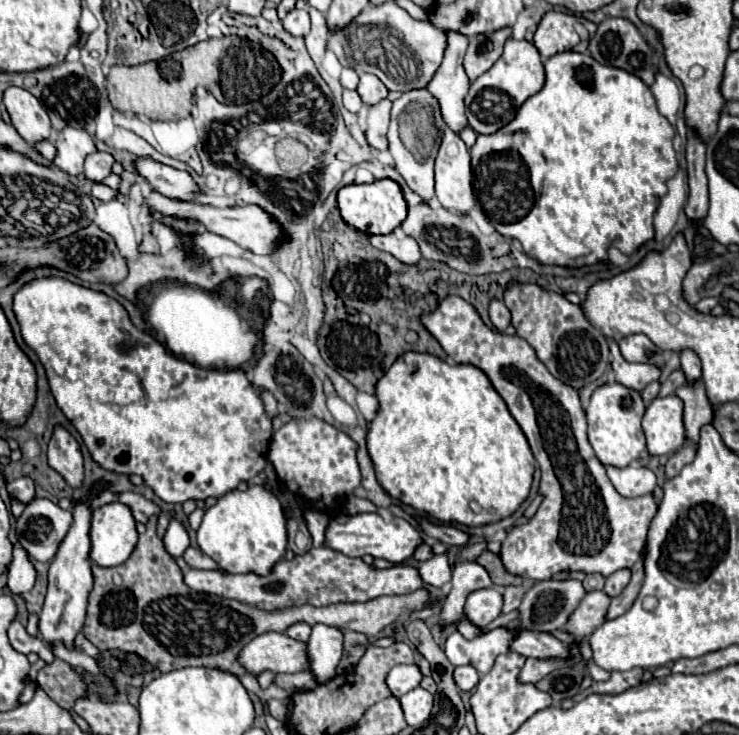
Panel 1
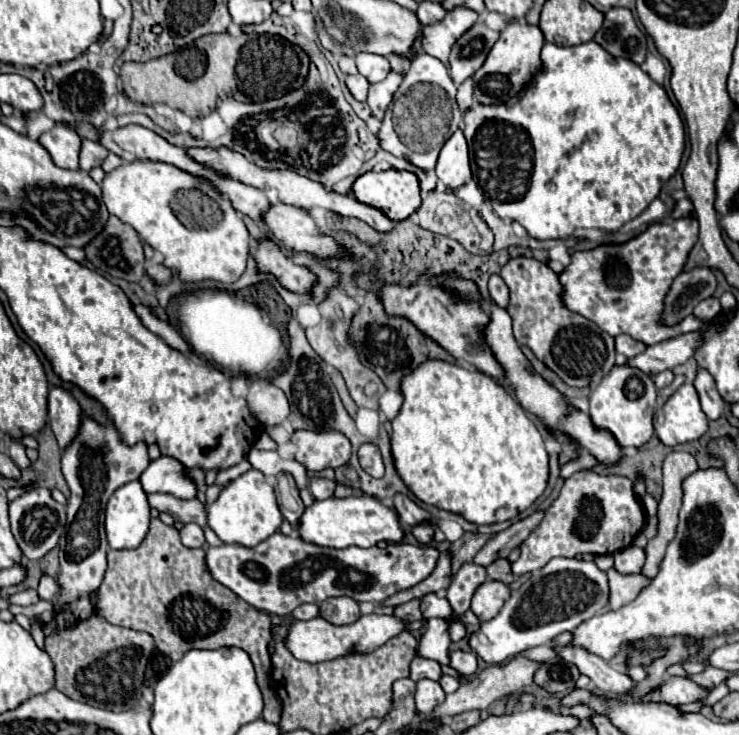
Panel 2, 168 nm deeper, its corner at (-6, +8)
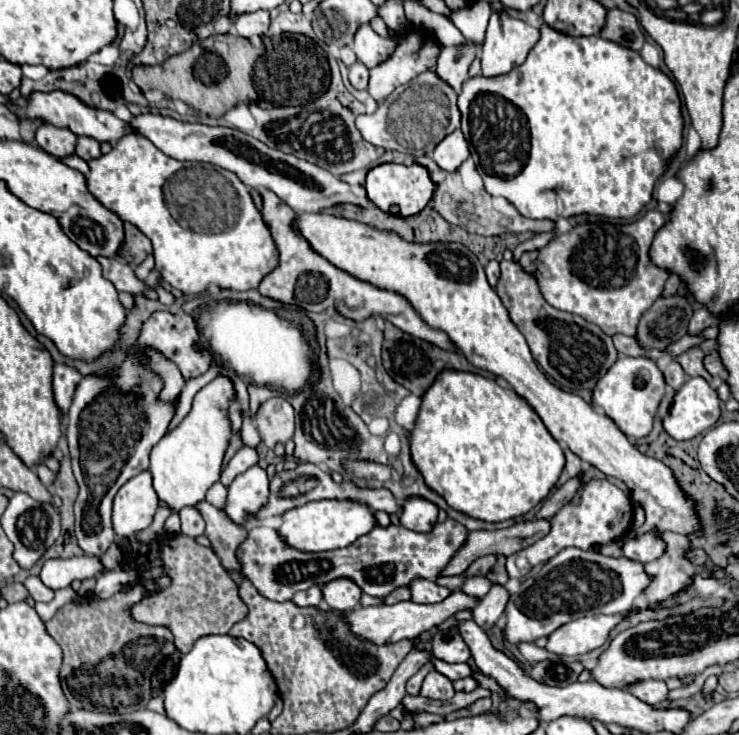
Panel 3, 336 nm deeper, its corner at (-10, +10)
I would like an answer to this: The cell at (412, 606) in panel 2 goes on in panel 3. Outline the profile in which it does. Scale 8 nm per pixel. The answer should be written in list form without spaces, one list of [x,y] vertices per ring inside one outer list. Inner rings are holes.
[[[399,587],[399,589],[395,589],[389,597],[385,597],[385,603],[387,603],[387,605],[395,605],[397,601],[409,601],[409,599],[411,599],[409,587]]]

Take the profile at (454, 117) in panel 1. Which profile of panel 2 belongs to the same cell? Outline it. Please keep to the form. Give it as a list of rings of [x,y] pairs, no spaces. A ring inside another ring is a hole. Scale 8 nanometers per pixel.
[[[457,7],[449,11],[439,23],[423,27],[423,51],[437,57],[441,63],[447,65],[447,55],[451,53],[451,43],[459,39],[473,23],[477,21],[477,13],[471,9]]]

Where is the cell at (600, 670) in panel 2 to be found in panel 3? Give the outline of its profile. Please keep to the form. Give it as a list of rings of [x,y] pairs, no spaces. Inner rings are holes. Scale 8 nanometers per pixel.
[[[637,681],[627,685],[627,691],[651,705],[657,705],[667,697],[667,685],[663,681]]]

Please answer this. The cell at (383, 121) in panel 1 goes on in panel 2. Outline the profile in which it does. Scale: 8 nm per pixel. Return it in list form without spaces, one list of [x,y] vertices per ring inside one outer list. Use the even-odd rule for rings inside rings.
[[[389,71],[389,75],[379,81],[379,83],[373,83],[369,87],[369,97],[367,97],[367,103],[371,107],[371,113],[377,117],[377,119],[383,119],[383,111],[387,109],[387,105],[391,103],[393,99],[393,93],[397,91],[399,83],[403,81],[403,77],[395,71]]]

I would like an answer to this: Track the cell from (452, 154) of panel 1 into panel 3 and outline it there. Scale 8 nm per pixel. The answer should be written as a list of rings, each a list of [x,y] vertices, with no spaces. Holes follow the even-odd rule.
[[[461,129],[453,131],[447,135],[433,151],[433,161],[443,169],[443,171],[457,171],[465,159],[469,159],[469,145],[467,139],[463,137]]]

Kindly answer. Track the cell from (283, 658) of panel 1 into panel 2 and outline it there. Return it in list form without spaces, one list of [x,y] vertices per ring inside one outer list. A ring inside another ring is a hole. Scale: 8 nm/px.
[[[369,613],[369,615],[361,615],[357,621],[349,625],[333,625],[325,621],[323,617],[315,617],[309,621],[295,621],[289,627],[285,645],[297,659],[307,661],[307,663],[321,663],[321,661],[345,657],[351,653],[361,653],[361,655],[373,653],[375,649],[379,649],[381,645],[385,645],[389,639],[397,637],[405,629],[407,629],[407,623],[395,615]]]

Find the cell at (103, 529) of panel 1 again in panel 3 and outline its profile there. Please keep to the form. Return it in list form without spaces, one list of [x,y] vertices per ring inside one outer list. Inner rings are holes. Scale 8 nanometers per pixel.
[[[143,471],[127,481],[113,501],[113,529],[121,539],[127,539],[147,529],[157,511],[159,499],[151,485],[151,473]]]

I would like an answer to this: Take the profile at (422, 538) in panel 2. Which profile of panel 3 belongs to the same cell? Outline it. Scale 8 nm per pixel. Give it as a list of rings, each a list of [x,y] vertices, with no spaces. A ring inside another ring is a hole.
[[[411,497],[403,503],[401,513],[401,525],[417,531],[417,533],[429,533],[437,521],[437,507],[431,501]]]

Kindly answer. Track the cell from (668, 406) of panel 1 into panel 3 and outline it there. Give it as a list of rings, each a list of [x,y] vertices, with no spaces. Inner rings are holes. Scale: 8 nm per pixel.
[[[693,377],[677,391],[663,427],[677,441],[693,439],[717,423],[719,405],[715,389],[703,377]]]

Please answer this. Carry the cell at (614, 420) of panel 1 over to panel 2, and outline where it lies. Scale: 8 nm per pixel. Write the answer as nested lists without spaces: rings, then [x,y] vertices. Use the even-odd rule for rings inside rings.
[[[615,365],[589,395],[589,417],[595,427],[611,431],[623,449],[641,447],[653,435],[655,399],[657,387],[647,373],[631,365]]]

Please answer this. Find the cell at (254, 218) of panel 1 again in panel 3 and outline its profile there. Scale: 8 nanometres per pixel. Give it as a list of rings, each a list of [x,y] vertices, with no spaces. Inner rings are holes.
[[[297,213],[293,229],[315,253],[335,267],[375,287],[407,297],[415,311],[431,327],[445,331],[475,367],[503,377],[535,409],[553,439],[567,443],[575,455],[601,473],[627,483],[631,499],[645,509],[645,523],[634,530],[635,537],[649,532],[651,527],[683,535],[699,529],[693,503],[683,495],[667,465],[643,455],[601,409],[589,405],[575,393],[559,389],[547,379],[535,363],[525,337],[509,319],[503,301],[487,283],[483,265],[467,247],[459,243],[407,243],[391,231],[379,231],[359,221],[327,213]]]

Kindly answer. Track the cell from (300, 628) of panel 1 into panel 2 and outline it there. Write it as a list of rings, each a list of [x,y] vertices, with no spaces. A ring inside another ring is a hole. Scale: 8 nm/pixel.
[[[303,603],[293,611],[293,617],[297,621],[307,621],[307,619],[313,619],[315,615],[319,615],[319,607],[315,603]]]

